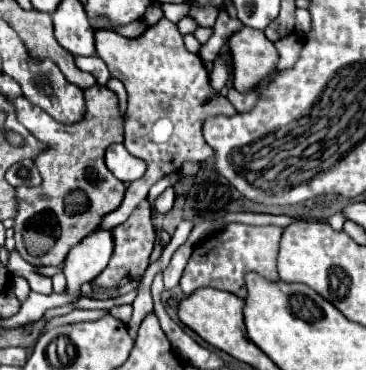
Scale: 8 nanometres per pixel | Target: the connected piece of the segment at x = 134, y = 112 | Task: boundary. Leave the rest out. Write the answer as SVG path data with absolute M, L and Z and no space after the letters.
M165 17L135 39L109 29L99 29L95 33L95 47L111 75L121 79L127 89L123 143L131 155L147 163L147 173L127 187L123 203L101 219L101 229L113 229L123 223L143 199L147 199L147 191L153 183L171 173L179 173L181 165L187 161L205 161L213 157L213 147L203 139L205 119L215 115L231 117L237 111L227 97L213 91L205 63L199 55L185 49L177 25Z

